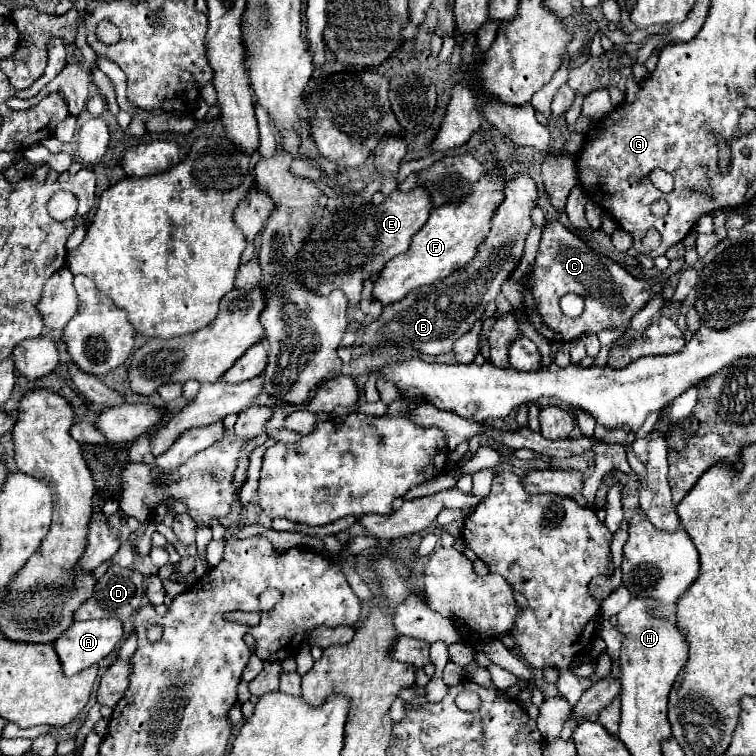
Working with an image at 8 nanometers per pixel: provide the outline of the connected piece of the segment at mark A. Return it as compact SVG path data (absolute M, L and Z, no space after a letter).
M101 619L101 621L75 621L65 635L59 635L59 639L53 641L53 649L57 651L57 657L61 661L61 669L67 677L101 663L109 653L113 653L119 643L123 641L123 625L119 619Z

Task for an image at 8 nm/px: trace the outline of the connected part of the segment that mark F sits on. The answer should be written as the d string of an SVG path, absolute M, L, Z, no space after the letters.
M489 173L489 179L485 177L479 179L479 183L475 183L473 193L465 201L435 207L423 229L413 235L409 251L389 259L385 267L379 271L379 275L373 281L373 299L387 307L405 299L407 293L417 291L423 285L437 283L453 271L465 267L465 263L469 263L475 257L475 249L481 243L481 239L489 233L489 219L495 207L501 203L501 199L503 181Z

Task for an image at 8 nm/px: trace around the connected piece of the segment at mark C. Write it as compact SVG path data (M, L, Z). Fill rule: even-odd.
M557 221L545 225L533 277L523 287L527 319L533 323L539 335L557 343L579 339L583 333L597 333L619 327L627 329L631 317L637 315L651 297L653 291L647 281L635 279L613 259L595 253L575 233ZM567 293L575 293L585 299L585 309L577 319L565 317L559 309L559 299Z

